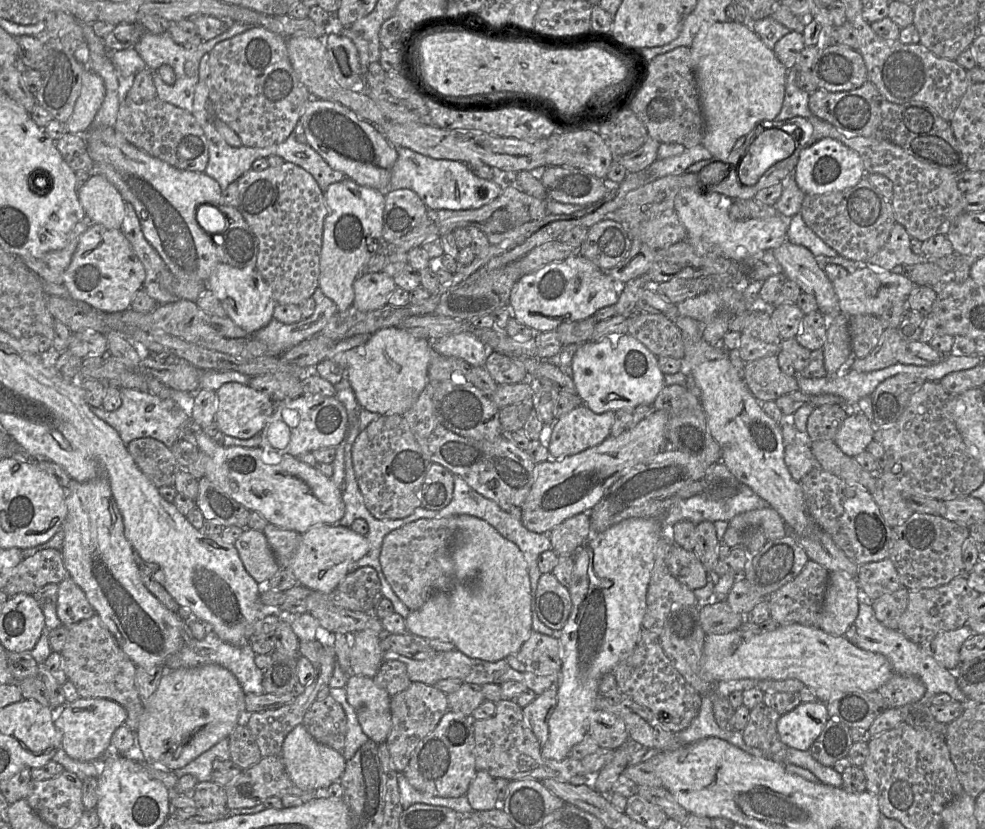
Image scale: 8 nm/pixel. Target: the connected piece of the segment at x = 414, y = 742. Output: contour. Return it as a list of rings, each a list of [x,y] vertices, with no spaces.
[[[411,682],[407,689],[391,697],[392,725],[386,744],[398,773],[403,773],[418,744],[437,727],[449,709],[447,695],[435,688],[434,685],[422,682]]]

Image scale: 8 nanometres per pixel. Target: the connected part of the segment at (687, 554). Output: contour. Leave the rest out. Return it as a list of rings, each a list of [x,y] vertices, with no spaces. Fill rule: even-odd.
[[[674,543],[666,564],[670,574],[692,591],[704,587],[708,581],[708,572],[695,553]]]

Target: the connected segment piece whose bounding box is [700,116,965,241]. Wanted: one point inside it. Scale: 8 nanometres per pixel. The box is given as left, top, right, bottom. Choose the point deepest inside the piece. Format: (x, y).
(926, 199)

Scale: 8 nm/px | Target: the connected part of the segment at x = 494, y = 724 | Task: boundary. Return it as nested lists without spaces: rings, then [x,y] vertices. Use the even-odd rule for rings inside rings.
[[[500,700],[495,704],[496,711],[493,716],[472,722],[477,771],[484,770],[494,779],[505,778],[508,781],[554,779],[558,782],[569,782],[571,778],[581,775],[581,760],[568,756],[562,761],[555,761],[541,756],[540,744],[525,721],[522,708],[515,700]]]

